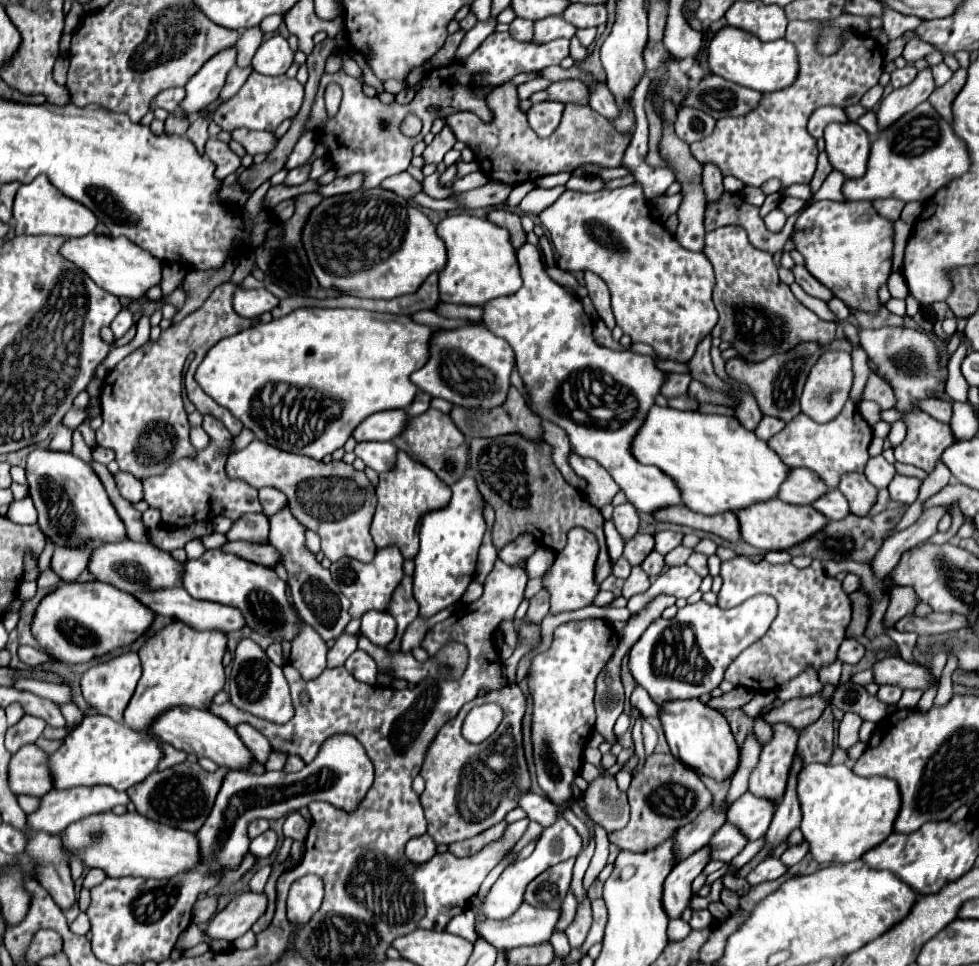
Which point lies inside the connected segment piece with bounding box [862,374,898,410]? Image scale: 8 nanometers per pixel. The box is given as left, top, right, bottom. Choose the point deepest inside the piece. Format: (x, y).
(876, 390)

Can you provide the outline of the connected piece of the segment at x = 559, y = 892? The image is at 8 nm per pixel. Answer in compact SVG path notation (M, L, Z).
M574 860L560 862L558 866L548 868L536 880L532 880L526 888L524 898L536 908L554 908L562 906L562 898L568 894L568 886L572 880Z

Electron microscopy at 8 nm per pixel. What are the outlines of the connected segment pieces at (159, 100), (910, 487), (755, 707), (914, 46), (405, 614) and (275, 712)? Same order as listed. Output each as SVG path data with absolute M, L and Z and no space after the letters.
M174 87L172 90L164 90L164 92L160 92L152 100L150 110L153 112L157 108L164 108L168 112L174 112L174 110L178 110L182 98L184 98L184 87Z
M896 474L894 480L888 486L892 500L896 502L904 502L904 504L912 504L918 498L918 490L920 490L920 480L918 478L910 478L910 476L902 476Z
M757 692L748 704L741 707L742 711L749 717L757 717L765 708L769 707L777 699L777 695L774 692L762 693L763 692Z
M906 32L906 38L908 38L908 44L906 44L906 48L904 48L902 54L904 54L904 58L906 58L908 64L914 64L916 60L924 58L926 54L930 54L934 50L930 44L920 42L912 32Z
M404 576L400 586L394 590L392 602L388 606L388 614L392 614L394 620L398 622L396 638L400 640L406 626L418 616L418 606L416 606L416 602L412 598L412 578L410 576Z
M242 640L236 648L230 672L230 702L244 712L250 712L262 720L286 724L294 716L294 706L288 690L288 682L282 668L272 664L266 652L252 640Z

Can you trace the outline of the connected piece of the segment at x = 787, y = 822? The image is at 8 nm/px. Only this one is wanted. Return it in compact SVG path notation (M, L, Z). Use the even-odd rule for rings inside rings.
M796 754L796 756L794 756L794 762L792 762L792 768L790 768L790 774L788 774L788 786L786 786L784 798L780 800L778 810L774 812L772 824L770 824L770 828L768 828L768 832L766 832L766 848L764 848L750 864L746 864L746 866L740 870L740 876L742 876L742 878L746 878L746 874L748 874L758 862L762 862L762 860L766 858L766 852L768 852L772 846L784 842L784 840L790 836L790 832L800 826L800 802L798 802L798 798L796 798L796 774L802 770L802 766L804 766L804 762L802 762L800 756Z

